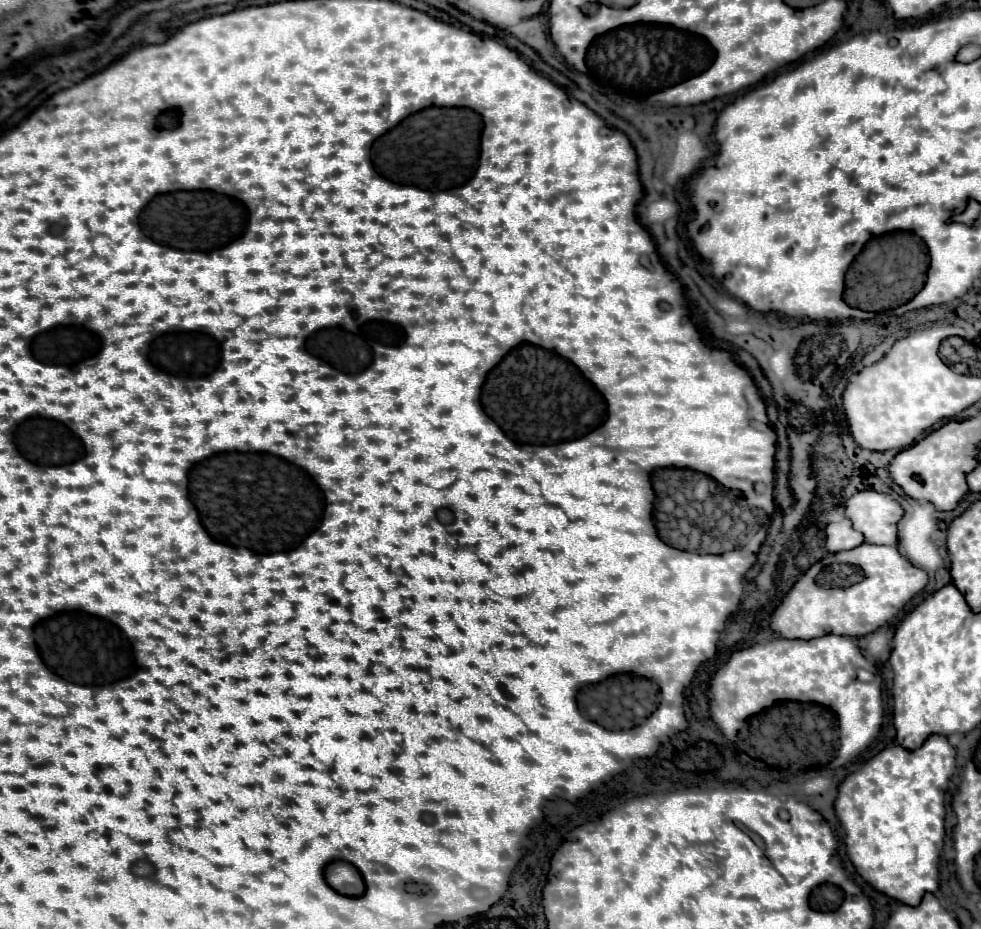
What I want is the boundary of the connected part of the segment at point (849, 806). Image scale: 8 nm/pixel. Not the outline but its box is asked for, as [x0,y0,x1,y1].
[834,736,956,906]

